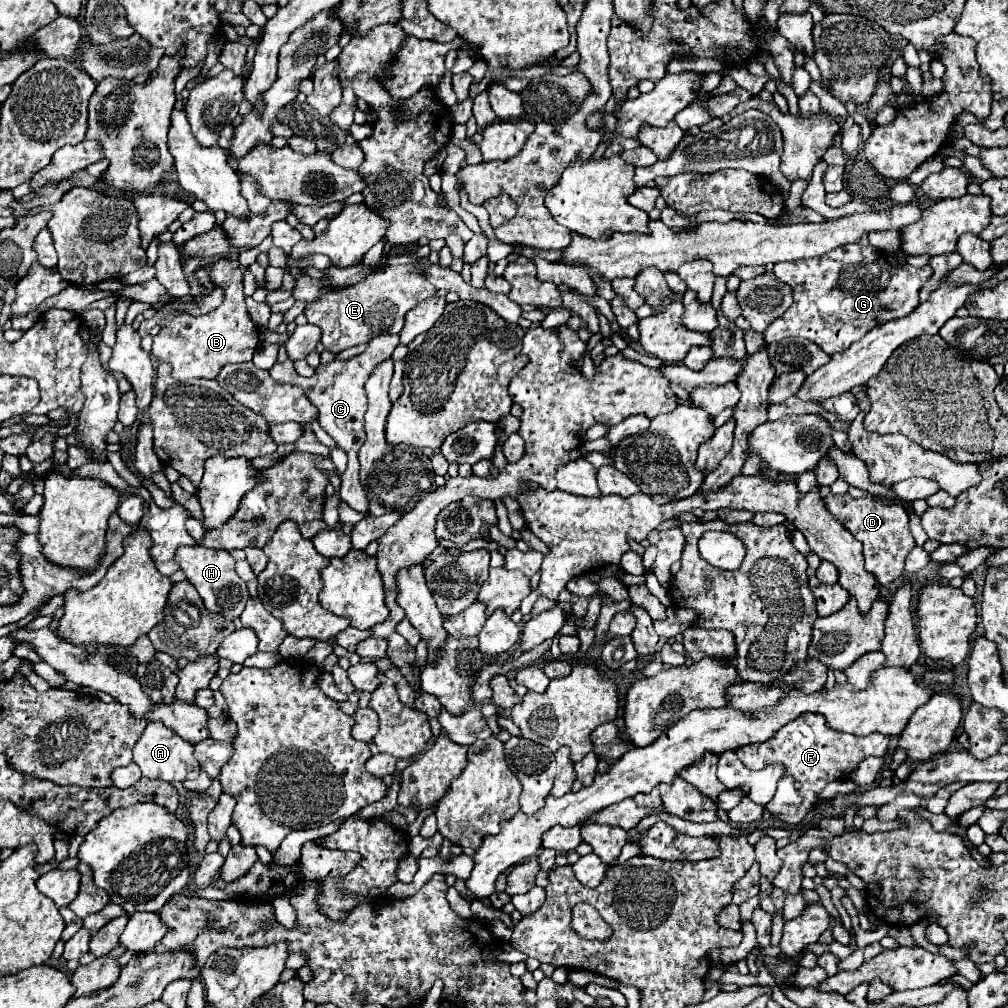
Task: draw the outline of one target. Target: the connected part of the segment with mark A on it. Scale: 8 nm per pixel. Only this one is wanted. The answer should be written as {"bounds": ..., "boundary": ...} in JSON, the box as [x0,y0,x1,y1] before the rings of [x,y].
{"bounds":[134,722,200,782],"boundary":[[[148,722],[144,734],[134,746],[134,762],[140,766],[146,778],[158,778],[166,782],[176,780],[194,780],[200,772],[198,760],[194,758],[194,744],[182,740],[174,730],[166,728],[160,722]]]}

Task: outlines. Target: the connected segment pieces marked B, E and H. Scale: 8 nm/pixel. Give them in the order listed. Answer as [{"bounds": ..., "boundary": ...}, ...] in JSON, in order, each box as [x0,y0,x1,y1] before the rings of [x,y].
[{"bounds":[152,260,260,378],"boundary":[[[218,260],[210,270],[212,282],[224,290],[224,302],[204,314],[190,316],[178,314],[168,326],[160,328],[154,336],[152,356],[158,362],[168,362],[172,366],[172,376],[176,378],[216,378],[218,372],[230,362],[248,362],[260,344],[260,330],[250,320],[244,292],[242,292],[242,270],[238,260]]]},{"bounds":[302,258,436,352],"boundary":[[[428,258],[410,262],[410,264],[382,264],[372,268],[370,276],[362,278],[360,282],[352,286],[332,286],[328,284],[328,278],[322,270],[306,266],[302,268],[310,278],[318,278],[322,282],[322,294],[316,302],[308,304],[304,314],[310,324],[318,326],[322,330],[320,342],[326,350],[340,352],[344,348],[366,344],[374,336],[380,336],[384,332],[398,334],[404,326],[404,316],[408,310],[412,310],[420,300],[426,300],[428,296],[436,294],[436,288],[426,280],[424,268],[430,264]]]},{"bounds":[176,544,250,620],"boundary":[[[200,544],[180,546],[176,552],[176,562],[182,568],[182,572],[186,574],[186,580],[198,590],[198,594],[204,600],[204,606],[210,612],[220,614],[228,620],[234,620],[242,614],[246,600],[250,596],[246,590],[246,582],[240,580],[240,576],[236,576],[236,570],[234,570],[236,560],[226,550],[214,550],[214,548],[206,548]]]}]

